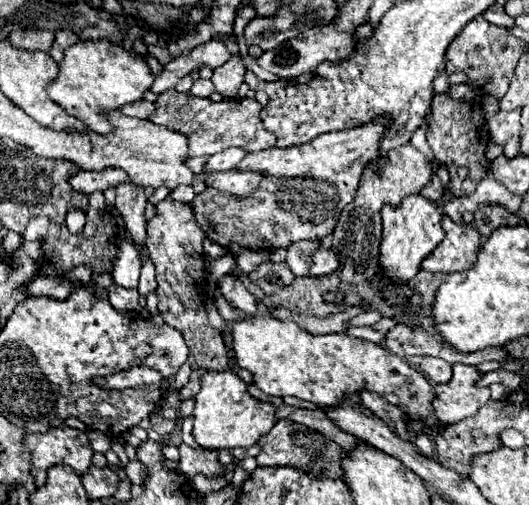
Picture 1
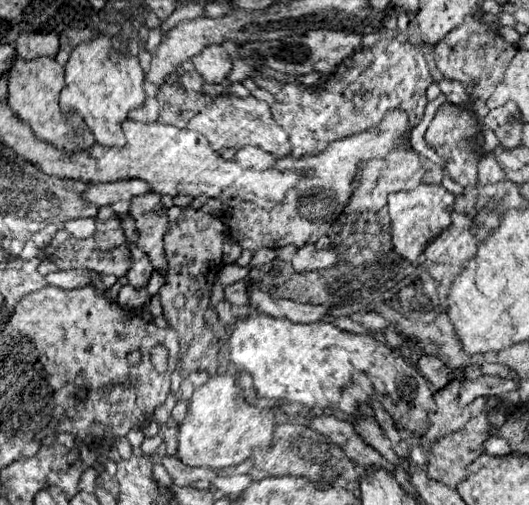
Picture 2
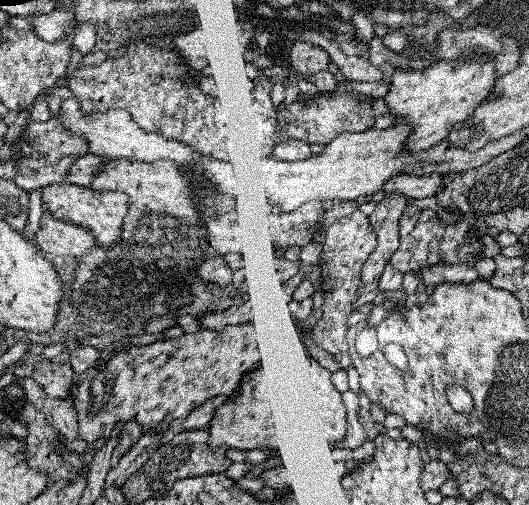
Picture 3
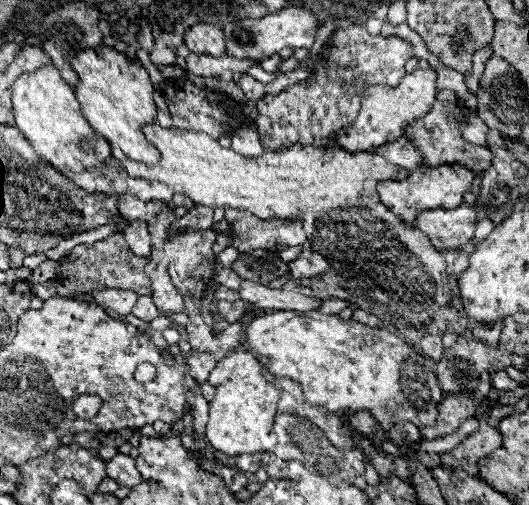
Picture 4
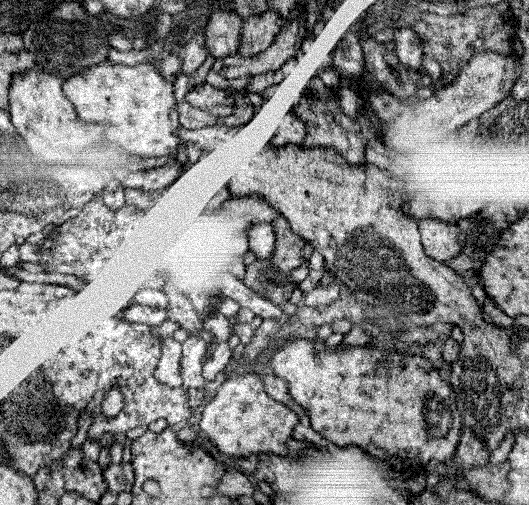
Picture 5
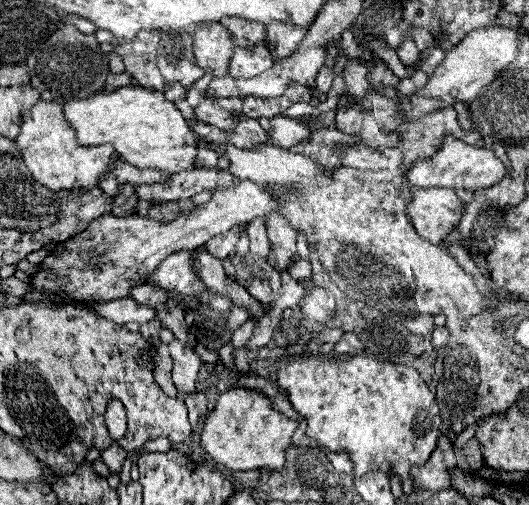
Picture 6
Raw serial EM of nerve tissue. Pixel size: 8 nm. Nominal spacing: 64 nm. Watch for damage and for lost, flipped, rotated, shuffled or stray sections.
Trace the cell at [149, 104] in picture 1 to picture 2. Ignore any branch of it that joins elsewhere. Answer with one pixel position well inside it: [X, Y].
[150, 113]

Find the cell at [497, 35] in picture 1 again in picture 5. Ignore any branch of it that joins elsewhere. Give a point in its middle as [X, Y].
[452, 41]

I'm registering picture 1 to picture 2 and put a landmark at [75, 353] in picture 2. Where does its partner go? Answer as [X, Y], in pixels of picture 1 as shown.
[75, 357]

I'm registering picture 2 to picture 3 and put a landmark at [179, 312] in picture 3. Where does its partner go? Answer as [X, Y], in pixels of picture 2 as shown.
[341, 306]

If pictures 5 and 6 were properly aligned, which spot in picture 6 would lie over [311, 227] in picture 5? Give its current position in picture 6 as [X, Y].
[295, 223]

